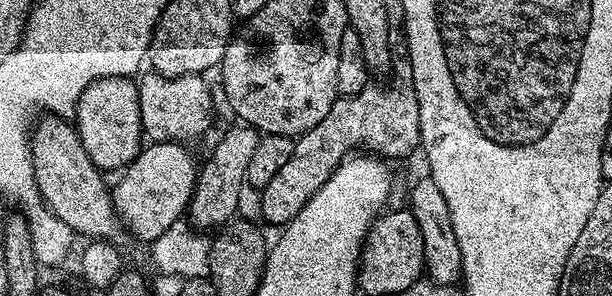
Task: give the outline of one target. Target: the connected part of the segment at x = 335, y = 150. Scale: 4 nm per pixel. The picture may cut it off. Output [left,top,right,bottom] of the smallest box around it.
[259,37,420,228]

